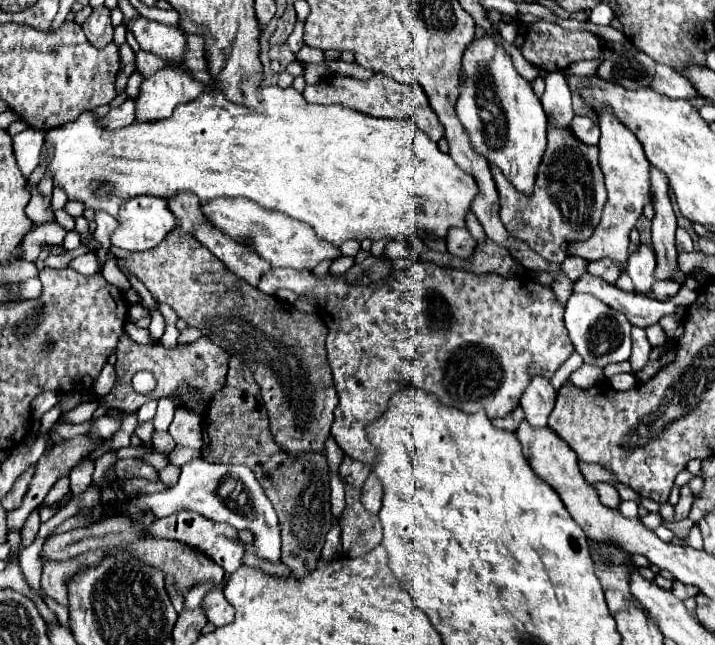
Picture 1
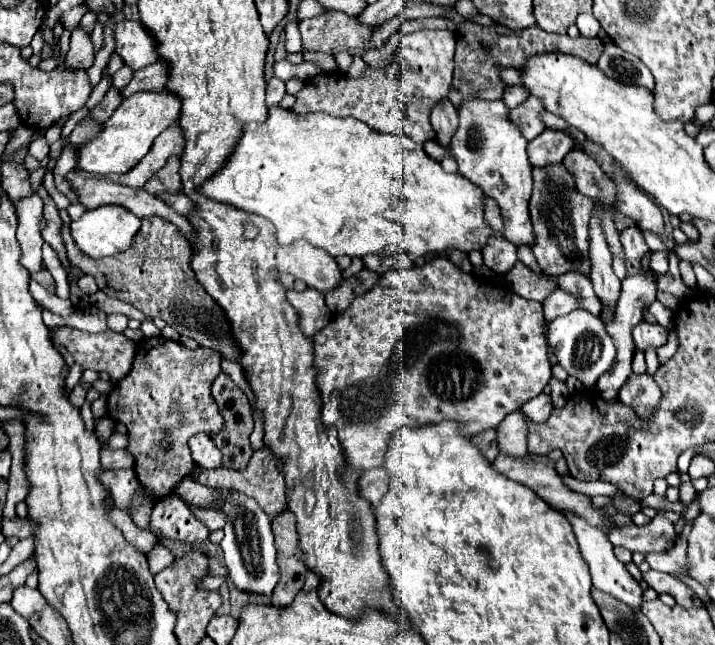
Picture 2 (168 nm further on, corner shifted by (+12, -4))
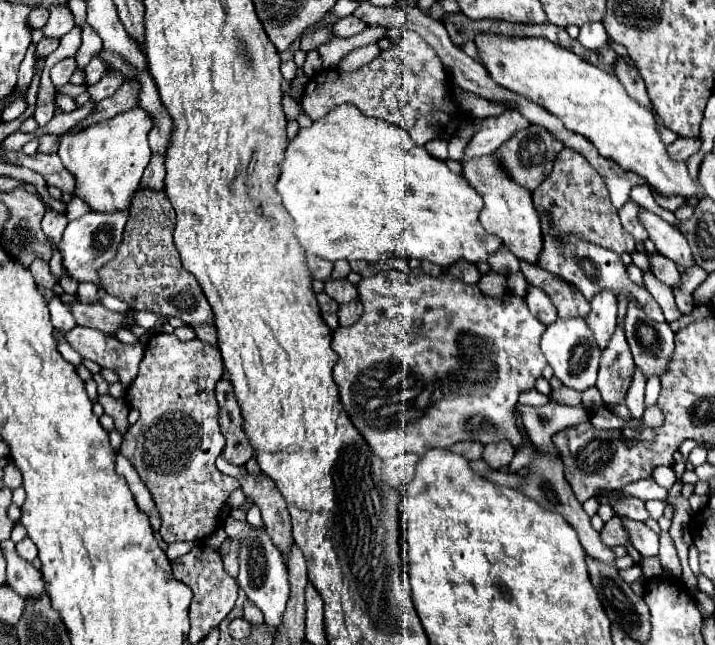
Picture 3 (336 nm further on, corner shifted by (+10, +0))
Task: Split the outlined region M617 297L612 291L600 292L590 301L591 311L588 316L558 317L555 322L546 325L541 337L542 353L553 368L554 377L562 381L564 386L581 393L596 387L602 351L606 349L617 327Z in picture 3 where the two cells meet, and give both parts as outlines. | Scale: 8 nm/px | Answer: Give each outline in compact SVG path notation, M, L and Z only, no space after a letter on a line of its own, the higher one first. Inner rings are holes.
M603 291L590 301L591 311L585 316L586 323L594 332L598 346L603 350L616 331L618 316L618 296L612 291Z
M558 317L555 322L546 325L541 337L541 349L548 365L553 368L554 377L562 381L564 386L581 393L596 387L602 349L585 317Z

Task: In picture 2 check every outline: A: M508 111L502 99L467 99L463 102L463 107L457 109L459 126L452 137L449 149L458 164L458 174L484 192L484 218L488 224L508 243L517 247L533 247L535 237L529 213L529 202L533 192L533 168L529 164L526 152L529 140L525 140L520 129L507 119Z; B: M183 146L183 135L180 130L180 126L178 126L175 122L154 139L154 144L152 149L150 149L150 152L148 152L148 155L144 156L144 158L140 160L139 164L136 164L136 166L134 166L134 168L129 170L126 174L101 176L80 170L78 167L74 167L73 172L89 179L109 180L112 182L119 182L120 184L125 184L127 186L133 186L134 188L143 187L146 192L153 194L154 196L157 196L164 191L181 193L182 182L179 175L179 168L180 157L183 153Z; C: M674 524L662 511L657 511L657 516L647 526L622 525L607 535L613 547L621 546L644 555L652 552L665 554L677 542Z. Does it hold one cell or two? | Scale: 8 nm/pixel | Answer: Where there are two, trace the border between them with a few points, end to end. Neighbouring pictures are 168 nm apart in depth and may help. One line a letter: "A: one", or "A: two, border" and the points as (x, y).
A: two, border (484, 195), (487, 195), (499, 209), (503, 222), (501, 234)
B: two, border (179, 157), (172, 154), (143, 186)
C: one

